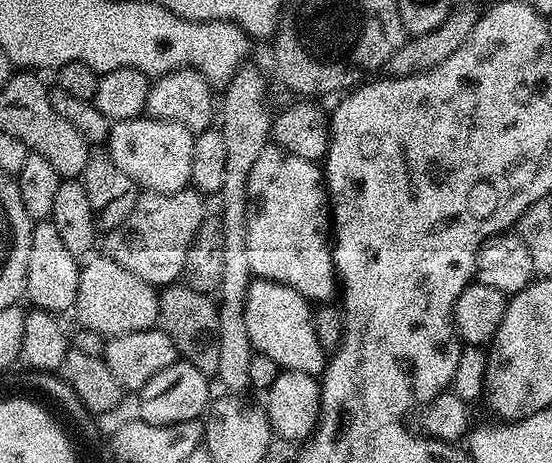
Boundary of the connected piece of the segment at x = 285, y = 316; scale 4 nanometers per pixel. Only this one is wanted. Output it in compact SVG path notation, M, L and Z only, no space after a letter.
M254 279L247 291L245 318L247 335L251 335L251 343L256 352L267 355L267 359L275 359L282 370L324 374L327 354L323 347L319 347L319 339L315 339L313 309L310 302L291 287L279 282Z

